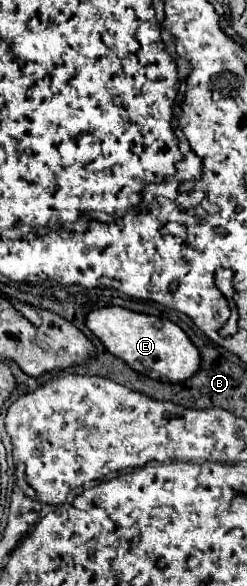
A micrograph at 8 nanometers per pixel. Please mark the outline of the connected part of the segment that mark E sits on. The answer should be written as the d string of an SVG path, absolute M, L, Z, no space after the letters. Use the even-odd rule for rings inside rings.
M102 307L86 315L86 327L102 341L106 351L122 359L134 371L166 381L184 381L194 375L194 371L200 369L200 353L188 335L170 321L160 321L160 327L154 323L154 317L124 307Z

